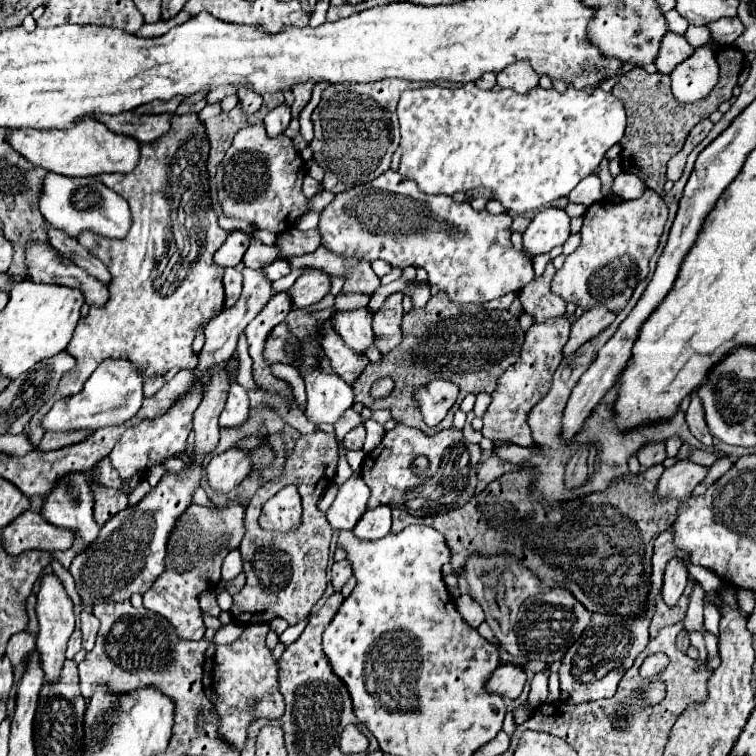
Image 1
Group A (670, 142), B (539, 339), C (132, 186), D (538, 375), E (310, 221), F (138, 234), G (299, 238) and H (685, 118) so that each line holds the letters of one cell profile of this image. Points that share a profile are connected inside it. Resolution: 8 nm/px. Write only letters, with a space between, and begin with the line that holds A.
A H
B D
C F
E
G

